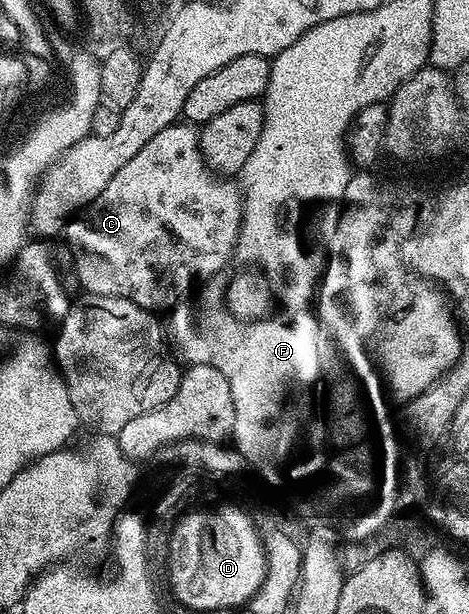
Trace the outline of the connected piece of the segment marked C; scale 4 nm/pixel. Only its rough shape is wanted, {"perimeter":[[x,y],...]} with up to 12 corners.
{"perimeter":[[163,128],[66,222],[85,294],[168,311],[234,257],[240,185]]}

